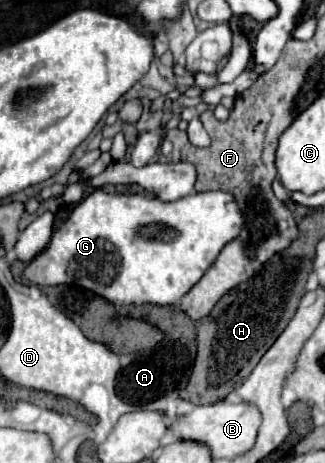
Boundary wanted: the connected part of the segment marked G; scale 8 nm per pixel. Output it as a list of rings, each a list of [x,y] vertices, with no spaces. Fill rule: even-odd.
[[[95,190],[75,206],[71,218],[67,218],[51,236],[47,248],[25,266],[23,276],[37,286],[77,284],[113,304],[175,306],[201,280],[225,244],[241,234],[243,224],[245,216],[239,210],[235,196],[223,190],[197,192],[175,202],[163,202],[145,194],[109,194]]]

